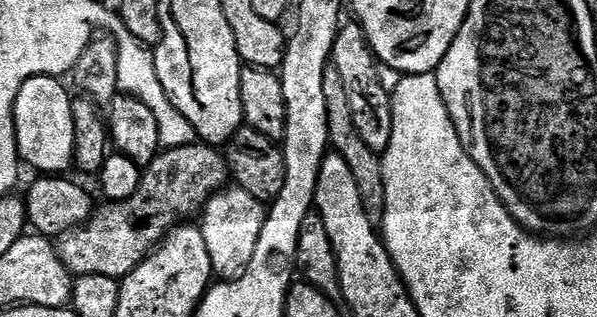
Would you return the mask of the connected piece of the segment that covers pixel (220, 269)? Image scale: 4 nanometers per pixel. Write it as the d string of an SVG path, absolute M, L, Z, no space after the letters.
M223 188L213 194L200 211L200 229L204 236L204 244L208 244L208 256L212 260L212 268L219 279L239 278L252 264L252 256L256 256L256 244L260 244L260 232L266 223L267 207L256 196L248 196L248 192L237 188Z

